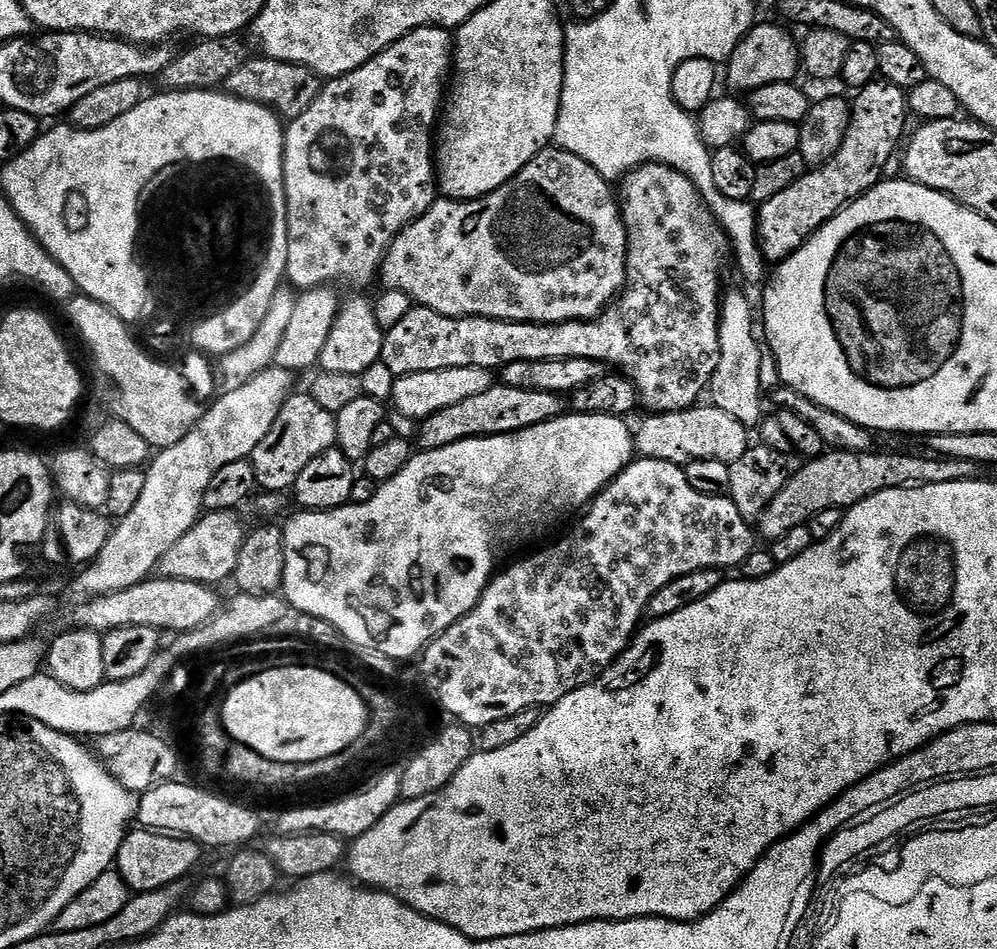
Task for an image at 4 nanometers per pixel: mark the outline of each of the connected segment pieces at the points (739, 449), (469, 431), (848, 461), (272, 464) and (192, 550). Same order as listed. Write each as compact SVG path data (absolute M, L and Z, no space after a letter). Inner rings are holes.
M715 406L704 407L687 408L684 412L662 412L649 415L647 417L649 420L641 426L640 432L638 428L634 436L639 455L650 460L661 460L681 466L687 465L689 460L717 460L732 465L735 460L742 458L742 454L746 454L746 450L750 447L749 429L745 428L742 422L738 422L738 418L730 418L726 410Z
M500 382L486 390L486 394L466 398L466 402L446 406L446 410L438 410L438 414L425 418L418 428L418 444L420 440L421 449L438 450L442 446L473 440L479 436L505 436L530 426L538 426L542 422L550 422L565 415L565 412L566 400L559 392L546 394L542 390L518 390Z
M828 450L823 456L809 459L805 463L808 464L805 468L797 467L792 473L792 479L782 490L782 494L778 494L778 498L760 517L758 521L759 535L761 532L768 542L781 540L798 526L809 525L823 511L835 508L855 509L857 504L882 490L921 488L942 482L974 480L978 476L978 466L969 460L949 460L935 454L911 456L908 452L880 451L842 452Z
M311 394L289 395L282 406L270 434L258 442L251 454L256 483L265 492L287 493L295 485L298 474L318 458L318 454L336 447L336 417L330 410L322 410Z
M205 511L192 529L182 534L170 550L166 550L160 560L159 575L170 580L189 580L209 586L220 586L227 576L229 579L236 571L246 537L246 528L244 530L243 522L236 515L235 511Z

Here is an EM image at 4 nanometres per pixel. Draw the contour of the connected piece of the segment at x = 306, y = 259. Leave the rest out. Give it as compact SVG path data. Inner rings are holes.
M419 28L358 70L325 83L310 110L287 125L283 190L288 196L286 276L297 289L332 286L335 280L366 287L377 279L388 249L401 232L432 209L438 199L434 133L446 100L444 83L449 83L453 64L453 33L446 28Z

